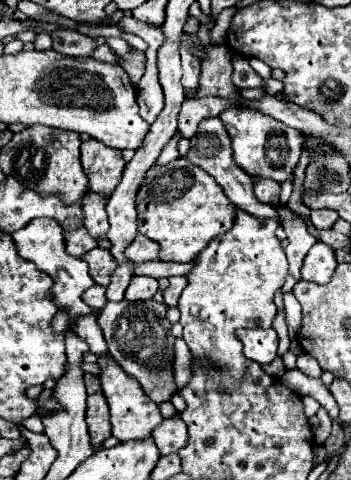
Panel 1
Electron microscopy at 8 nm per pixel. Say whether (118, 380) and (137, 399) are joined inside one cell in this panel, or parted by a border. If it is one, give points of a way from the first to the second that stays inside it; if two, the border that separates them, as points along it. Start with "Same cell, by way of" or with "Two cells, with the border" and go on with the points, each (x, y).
Same cell, by way of (131, 388)

